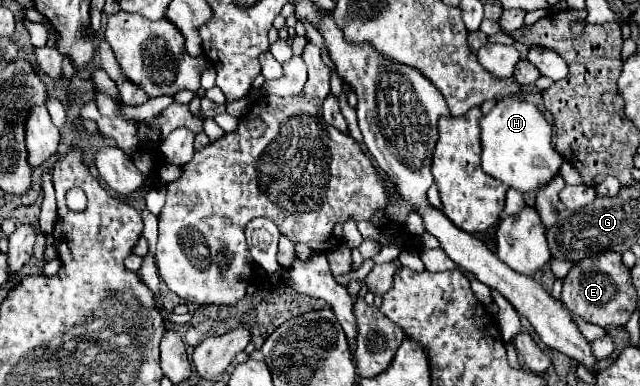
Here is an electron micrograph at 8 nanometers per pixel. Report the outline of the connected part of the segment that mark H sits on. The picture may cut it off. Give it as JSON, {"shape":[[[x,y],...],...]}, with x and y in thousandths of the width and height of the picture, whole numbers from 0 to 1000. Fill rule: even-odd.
{"shape":[[[811,254],[780,259],[752,311],[752,430],[764,456],[783,466],[795,487],[827,503],[855,482],[880,425],[880,404],[864,383],[861,363],[864,332],[836,269]]]}

